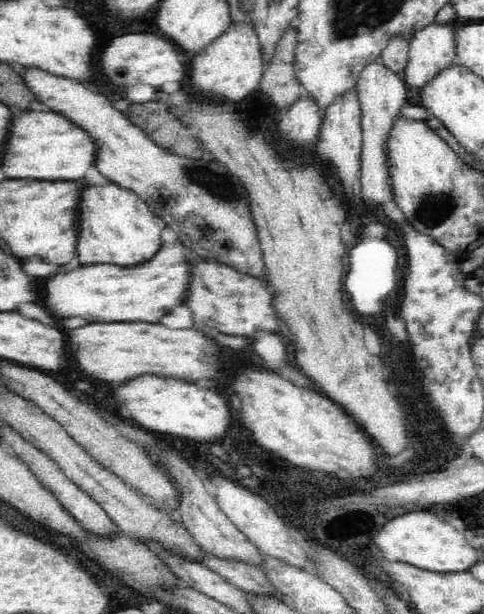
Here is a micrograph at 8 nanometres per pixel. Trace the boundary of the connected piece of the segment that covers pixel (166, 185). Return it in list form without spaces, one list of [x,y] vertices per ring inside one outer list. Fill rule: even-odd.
[[[18,68],[25,80],[25,85],[36,94],[36,100],[57,114],[65,115],[71,122],[75,122],[83,130],[92,134],[99,144],[99,153],[96,154],[96,167],[105,178],[113,183],[133,191],[141,200],[144,200],[149,210],[162,218],[167,227],[173,230],[178,241],[185,247],[195,250],[200,258],[211,259],[215,262],[233,267],[251,276],[268,276],[268,269],[264,263],[264,254],[261,252],[260,239],[257,235],[257,224],[252,218],[252,211],[248,207],[248,194],[243,183],[227,170],[223,163],[211,162],[201,158],[185,158],[164,147],[157,146],[148,131],[141,130],[135,122],[113,108],[110,101],[103,94],[89,92],[83,84],[75,84],[74,80],[58,78],[37,68]]]

